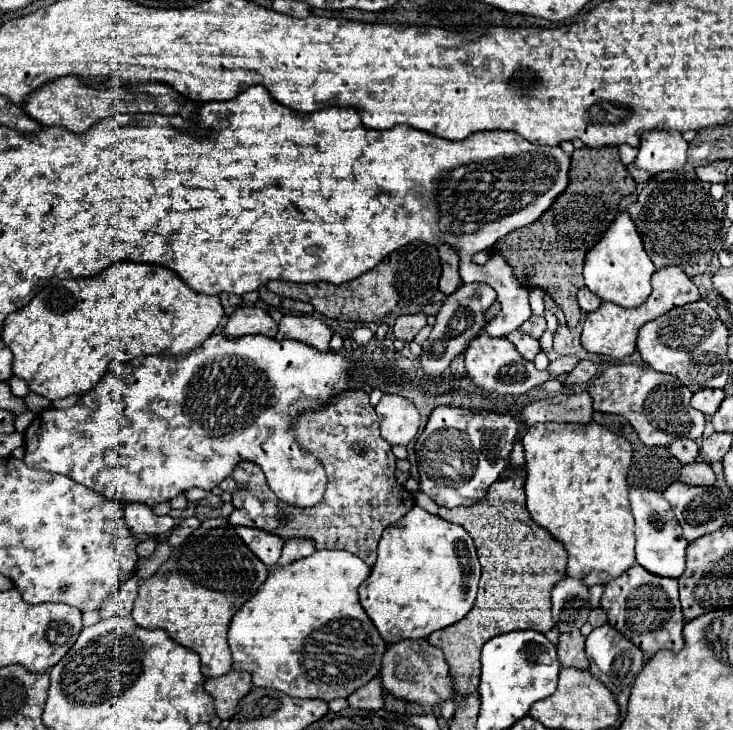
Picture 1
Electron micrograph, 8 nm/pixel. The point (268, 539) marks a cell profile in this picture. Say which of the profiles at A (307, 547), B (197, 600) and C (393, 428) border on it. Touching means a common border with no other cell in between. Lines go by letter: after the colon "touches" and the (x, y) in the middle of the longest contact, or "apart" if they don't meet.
A: touches (281, 551)
B: touches (249, 548)
C: apart

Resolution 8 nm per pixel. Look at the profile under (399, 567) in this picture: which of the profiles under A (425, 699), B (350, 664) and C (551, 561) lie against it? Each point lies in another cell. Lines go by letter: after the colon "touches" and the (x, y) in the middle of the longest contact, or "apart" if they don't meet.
A: touches (407, 638)
B: touches (366, 612)
C: touches (473, 543)

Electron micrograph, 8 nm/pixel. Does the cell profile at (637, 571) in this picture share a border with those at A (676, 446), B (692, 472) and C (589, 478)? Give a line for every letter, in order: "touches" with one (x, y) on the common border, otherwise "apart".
A: apart
B: apart
C: touches (621, 574)

